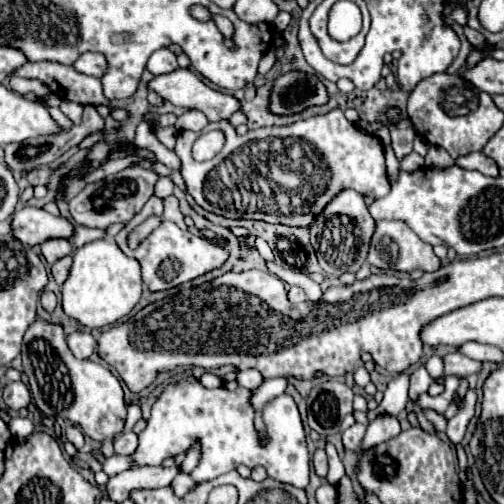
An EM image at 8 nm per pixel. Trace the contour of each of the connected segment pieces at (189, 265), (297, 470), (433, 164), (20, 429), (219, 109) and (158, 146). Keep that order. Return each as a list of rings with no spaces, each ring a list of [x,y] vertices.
[[[152,196],[150,198],[150,206],[146,212],[138,212],[132,220],[130,220],[130,226],[126,226],[118,236],[116,236],[116,244],[120,246],[120,250],[124,254],[128,254],[130,258],[136,258],[142,266],[142,280],[144,280],[144,286],[150,290],[150,292],[158,292],[158,290],[168,290],[168,288],[174,288],[182,282],[188,282],[188,280],[194,280],[202,274],[206,274],[208,270],[214,270],[214,268],[220,268],[226,258],[228,258],[228,252],[214,244],[214,242],[208,242],[206,238],[200,238],[200,236],[194,236],[182,228],[178,228],[174,222],[168,222],[168,220],[162,220],[162,224],[158,228],[154,228],[146,240],[140,242],[140,246],[136,250],[132,250],[128,246],[128,234],[140,226],[146,218],[150,216],[162,216],[162,200]]]
[[[196,378],[180,380],[168,384],[162,396],[154,402],[152,416],[148,420],[146,430],[140,434],[140,446],[136,448],[136,452],[130,456],[112,454],[104,461],[104,472],[108,476],[114,476],[130,468],[160,466],[164,458],[178,456],[180,452],[190,450],[194,440],[200,438],[202,458],[200,464],[194,468],[194,480],[198,482],[218,478],[220,474],[236,470],[240,464],[246,464],[248,468],[260,464],[266,468],[270,478],[298,488],[306,488],[310,480],[310,454],[306,448],[302,420],[292,396],[282,394],[280,398],[272,400],[264,408],[262,420],[268,430],[268,440],[264,444],[260,442],[260,434],[254,428],[254,412],[252,406],[248,406],[246,388],[206,390]]]
[[[430,146],[428,154],[426,154],[426,166],[428,168],[448,168],[452,164],[454,164],[454,160],[452,160],[452,156],[444,148]]]
[[[18,416],[18,418],[12,418],[8,422],[8,426],[10,426],[11,434],[16,438],[26,438],[34,430],[34,424],[27,417],[23,418]]]
[[[178,68],[172,74],[156,76],[150,82],[150,90],[160,94],[164,100],[182,108],[196,108],[206,114],[210,122],[230,118],[240,110],[240,100],[206,86],[192,70]]]
[[[142,120],[138,126],[136,126],[136,138],[134,138],[134,144],[140,148],[140,150],[150,150],[156,160],[160,160],[162,164],[166,164],[168,168],[172,170],[180,170],[180,160],[176,158],[176,154],[172,150],[168,150],[150,130],[150,124],[146,120]]]

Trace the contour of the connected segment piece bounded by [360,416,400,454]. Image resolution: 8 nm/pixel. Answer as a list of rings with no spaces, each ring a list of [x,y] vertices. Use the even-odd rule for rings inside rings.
[[[378,416],[376,420],[372,420],[368,424],[368,430],[366,430],[366,436],[362,440],[362,450],[360,454],[364,454],[366,450],[374,448],[376,444],[382,444],[394,436],[400,434],[400,422],[394,418],[394,416]]]

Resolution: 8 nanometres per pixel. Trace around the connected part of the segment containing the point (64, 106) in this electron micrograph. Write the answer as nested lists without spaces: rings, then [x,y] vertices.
[[[62,100],[60,110],[62,110],[62,112],[64,112],[74,124],[78,124],[78,114],[82,114],[82,106],[80,106],[80,104],[76,104],[76,102],[68,102],[68,100]]]

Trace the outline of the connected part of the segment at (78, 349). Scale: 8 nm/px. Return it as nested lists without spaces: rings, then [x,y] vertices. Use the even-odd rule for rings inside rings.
[[[74,332],[68,336],[68,346],[76,358],[90,358],[96,350],[96,340],[90,332]]]

